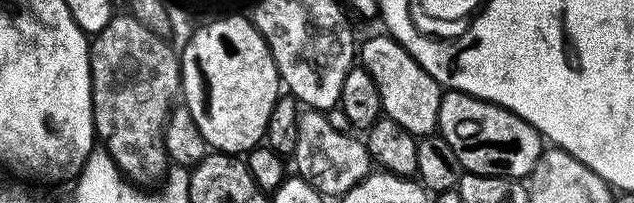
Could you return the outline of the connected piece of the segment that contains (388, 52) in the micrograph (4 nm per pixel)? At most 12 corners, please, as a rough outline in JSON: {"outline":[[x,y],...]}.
{"outline":[[391,35],[362,40],[358,62],[382,114],[409,134],[439,125],[444,88]]}

